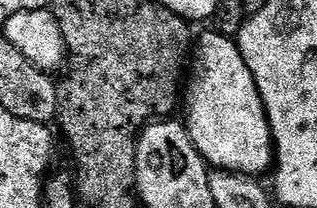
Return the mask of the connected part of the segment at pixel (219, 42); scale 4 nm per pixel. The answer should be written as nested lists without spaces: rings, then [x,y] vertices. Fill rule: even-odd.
[[[213,28],[207,30],[207,34],[199,38],[197,35],[192,50],[192,65],[184,90],[184,125],[192,144],[211,167],[230,170],[233,174],[262,176],[275,163],[274,137],[256,80],[248,64],[244,64],[237,41],[224,37]]]

